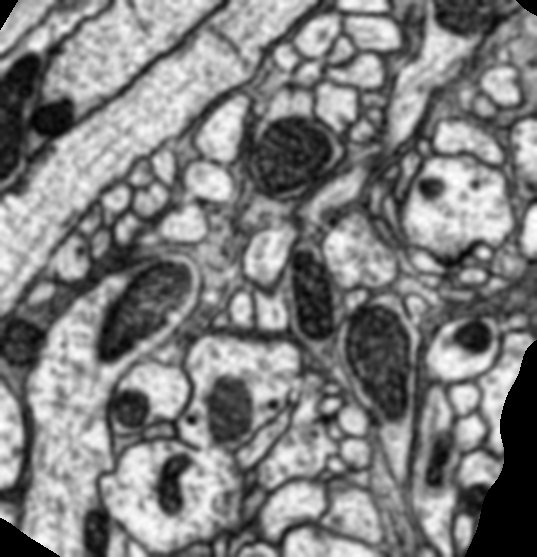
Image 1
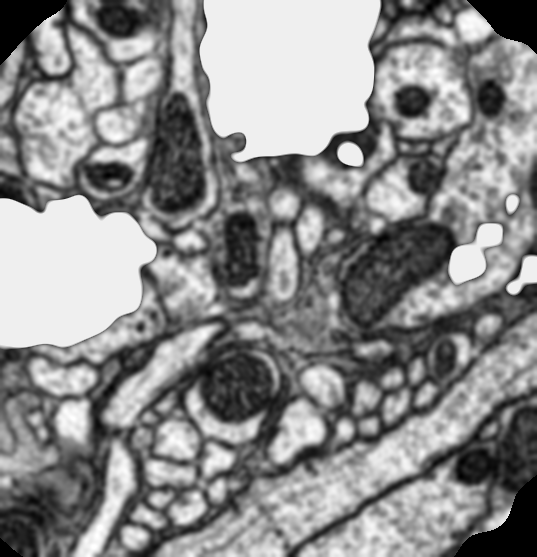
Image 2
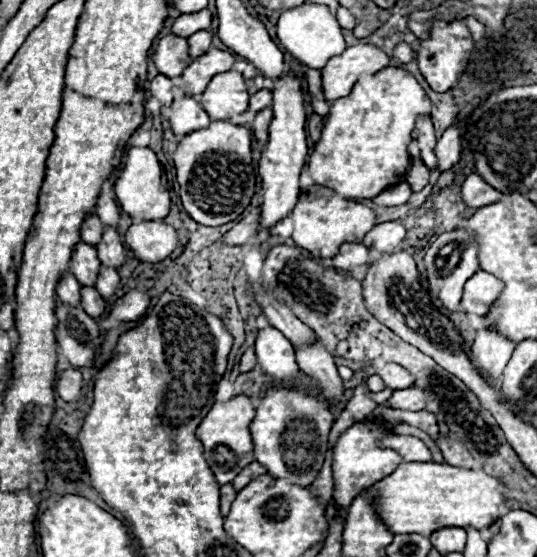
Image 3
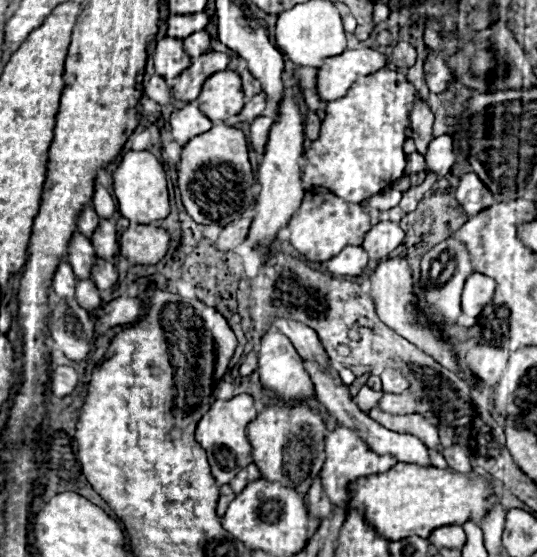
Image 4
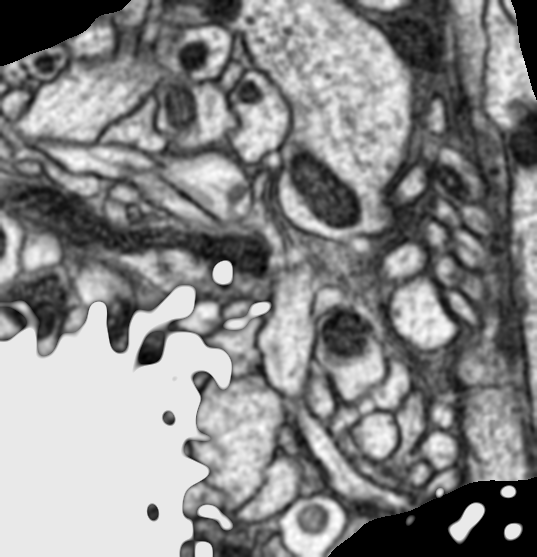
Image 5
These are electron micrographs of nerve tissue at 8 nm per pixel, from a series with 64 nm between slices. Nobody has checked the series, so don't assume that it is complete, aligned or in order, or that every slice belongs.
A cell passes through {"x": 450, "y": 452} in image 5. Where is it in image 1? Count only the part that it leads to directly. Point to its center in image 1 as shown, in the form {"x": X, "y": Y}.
{"x": 319, "y": 34}

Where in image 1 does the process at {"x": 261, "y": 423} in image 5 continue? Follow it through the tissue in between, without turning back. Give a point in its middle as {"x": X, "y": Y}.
{"x": 454, "y": 203}

